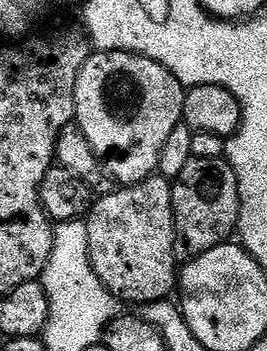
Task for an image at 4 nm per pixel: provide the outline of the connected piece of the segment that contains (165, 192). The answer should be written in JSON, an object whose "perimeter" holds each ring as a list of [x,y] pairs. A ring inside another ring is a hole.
{"perimeter":[[[156,173],[145,181],[120,186],[94,200],[85,216],[89,233],[89,257],[93,269],[116,300],[133,305],[166,300],[177,287],[177,260],[175,258],[175,214],[171,196],[172,180]]]}

